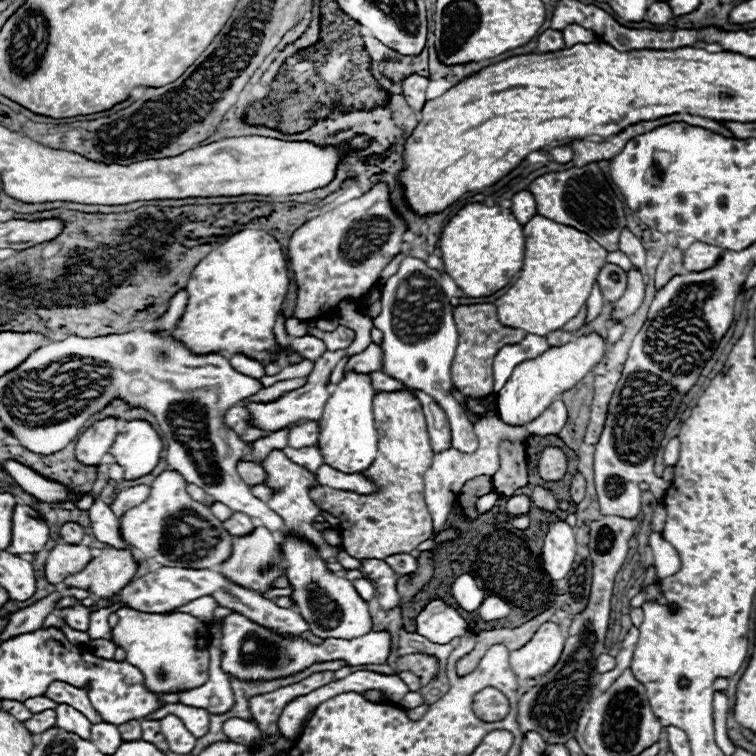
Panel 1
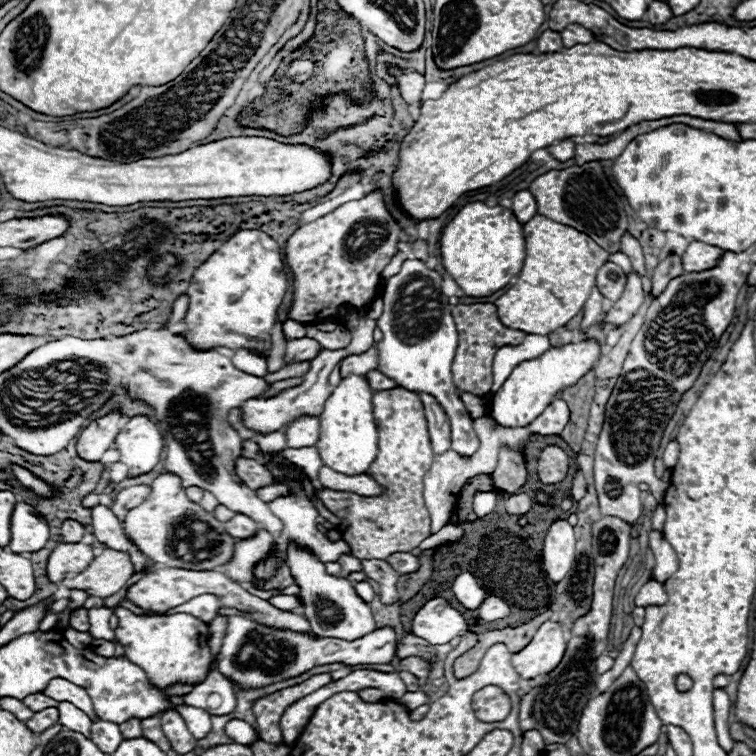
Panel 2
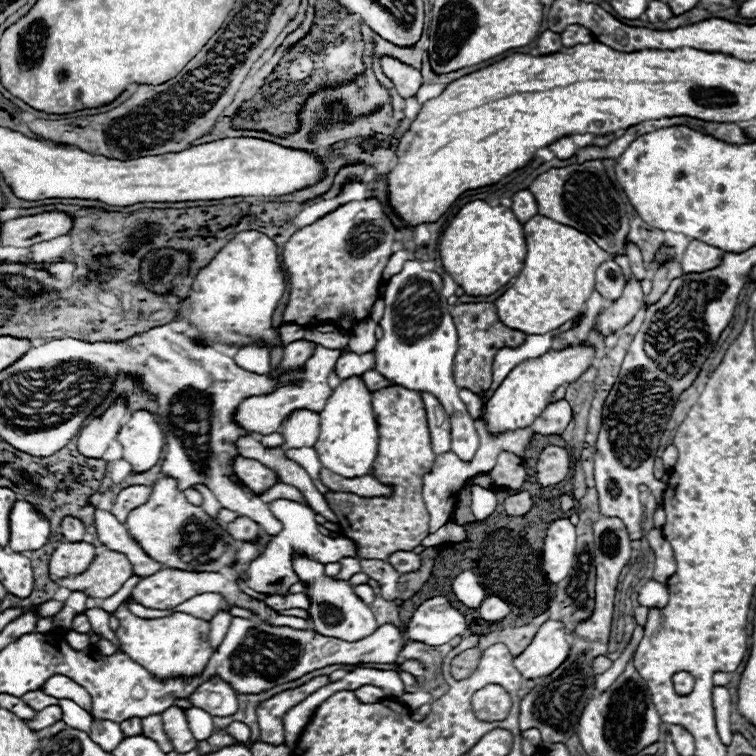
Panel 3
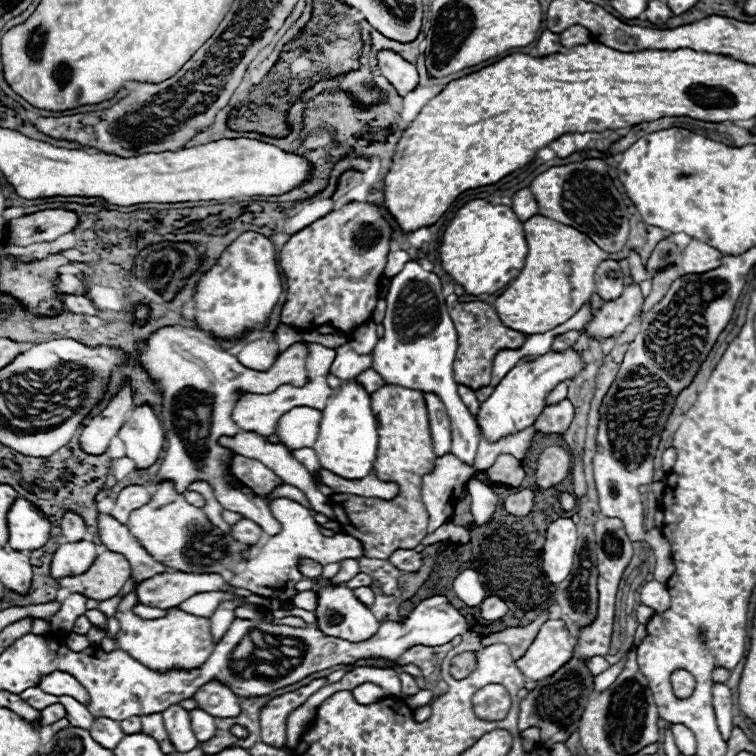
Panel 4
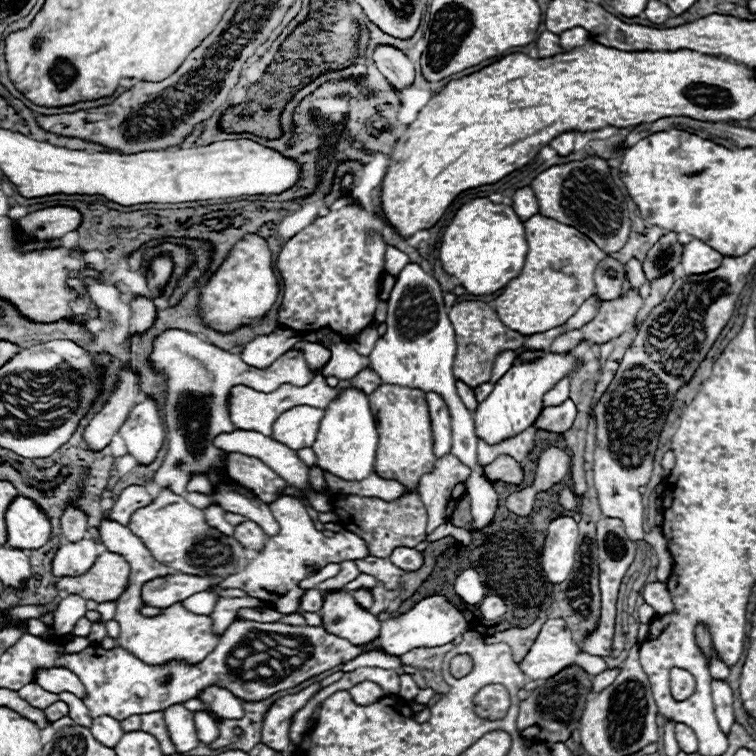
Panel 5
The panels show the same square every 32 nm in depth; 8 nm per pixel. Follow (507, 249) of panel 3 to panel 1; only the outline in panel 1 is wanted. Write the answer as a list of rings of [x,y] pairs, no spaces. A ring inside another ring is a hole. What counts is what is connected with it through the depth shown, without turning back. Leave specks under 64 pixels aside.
[[[480,202],[464,206],[442,230],[440,236],[442,262],[450,278],[470,298],[490,296],[510,284],[522,270],[524,260],[524,234],[522,224],[514,218],[512,210],[502,206],[486,206]]]

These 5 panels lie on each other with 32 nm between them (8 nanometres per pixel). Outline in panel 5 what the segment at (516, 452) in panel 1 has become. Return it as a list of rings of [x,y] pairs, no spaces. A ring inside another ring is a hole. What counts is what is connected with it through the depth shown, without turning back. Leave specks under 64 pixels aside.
[[[498,456],[492,464],[488,464],[490,468],[484,468],[484,474],[490,480],[502,480],[502,482],[510,482],[510,484],[520,484],[522,482],[522,468],[520,464],[510,458],[510,456]]]

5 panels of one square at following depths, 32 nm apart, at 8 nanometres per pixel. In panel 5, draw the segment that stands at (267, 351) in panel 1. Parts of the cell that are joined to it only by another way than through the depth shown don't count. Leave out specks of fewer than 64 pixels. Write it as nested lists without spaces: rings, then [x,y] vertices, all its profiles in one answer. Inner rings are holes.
[[[248,234],[234,246],[230,256],[224,260],[222,268],[218,268],[202,284],[200,290],[202,318],[208,326],[216,330],[232,332],[244,324],[242,320],[256,320],[264,316],[276,302],[278,292],[280,292],[280,284],[278,284],[276,270],[272,266],[272,256],[266,240],[256,234]]]

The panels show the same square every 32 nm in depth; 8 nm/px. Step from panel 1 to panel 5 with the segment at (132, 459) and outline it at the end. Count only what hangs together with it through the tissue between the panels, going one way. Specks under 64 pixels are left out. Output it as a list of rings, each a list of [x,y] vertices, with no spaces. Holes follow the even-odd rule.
[[[144,398],[136,404],[128,420],[122,424],[120,434],[114,434],[123,442],[127,454],[136,456],[138,462],[150,464],[164,442],[164,422],[154,398]]]

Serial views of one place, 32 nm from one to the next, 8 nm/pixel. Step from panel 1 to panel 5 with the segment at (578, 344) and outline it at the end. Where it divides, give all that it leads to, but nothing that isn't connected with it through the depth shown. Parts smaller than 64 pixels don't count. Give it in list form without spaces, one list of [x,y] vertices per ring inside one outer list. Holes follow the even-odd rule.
[[[544,354],[534,362],[518,362],[514,364],[500,380],[494,384],[490,396],[478,404],[472,412],[474,430],[480,440],[494,446],[506,438],[512,438],[534,424],[538,414],[542,412],[542,396],[566,374],[574,372],[574,356],[572,354]]]

